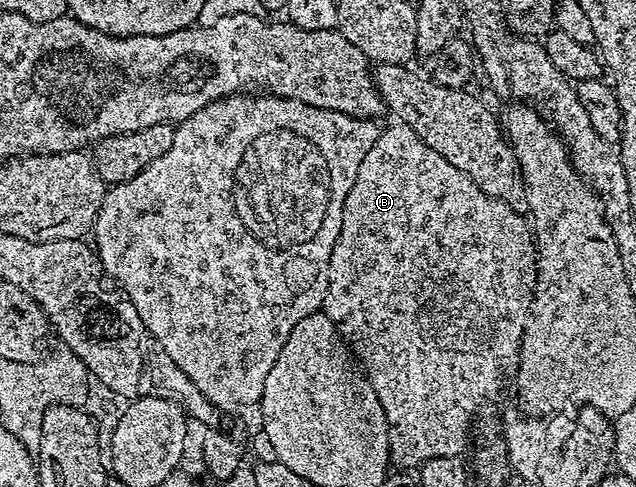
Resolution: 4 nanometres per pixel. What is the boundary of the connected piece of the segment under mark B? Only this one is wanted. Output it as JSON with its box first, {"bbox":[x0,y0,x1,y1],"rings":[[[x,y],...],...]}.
{"bbox":[322,122,536,470],"rings":[[[395,122],[389,123],[389,125],[389,128],[385,127],[381,131],[378,142],[374,142],[374,146],[370,146],[370,150],[366,153],[366,158],[362,158],[362,166],[358,166],[358,178],[354,178],[354,186],[350,186],[350,194],[346,194],[346,202],[342,210],[342,230],[334,242],[332,253],[330,254],[330,262],[328,263],[328,285],[326,286],[322,311],[336,328],[340,339],[348,345],[349,353],[358,361],[363,375],[368,377],[369,382],[372,383],[374,394],[378,396],[378,402],[381,403],[385,420],[388,423],[389,461],[395,467],[397,464],[400,468],[416,470],[430,458],[459,457],[461,455],[460,451],[468,444],[468,431],[472,428],[472,419],[475,418],[476,411],[483,406],[484,400],[490,399],[499,390],[500,383],[504,380],[504,372],[508,372],[508,374],[515,373],[520,362],[520,343],[528,325],[528,318],[532,315],[532,298],[536,294],[536,241],[529,221],[525,217],[523,220],[516,213],[519,211],[513,205],[502,202],[498,198],[490,198],[490,194],[478,190],[478,186],[474,186],[474,182],[470,182],[470,178],[466,178],[466,174],[462,174],[462,170],[458,170],[455,166],[450,166],[450,162],[446,162],[446,158],[442,158],[442,154],[434,154],[434,150],[430,150],[430,146],[426,146],[426,142],[422,142],[422,138],[418,138],[418,134],[414,134],[414,130],[410,130],[410,126]]]}

